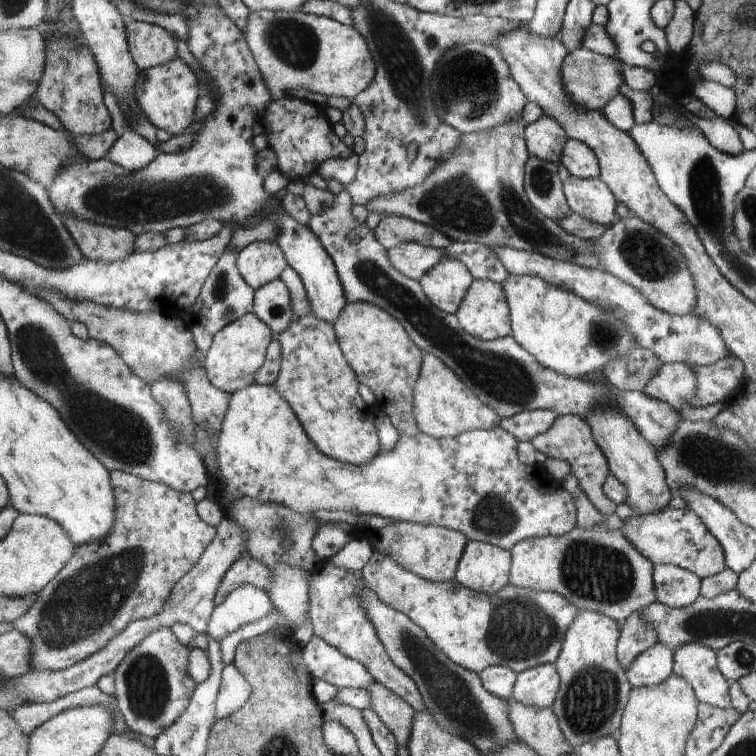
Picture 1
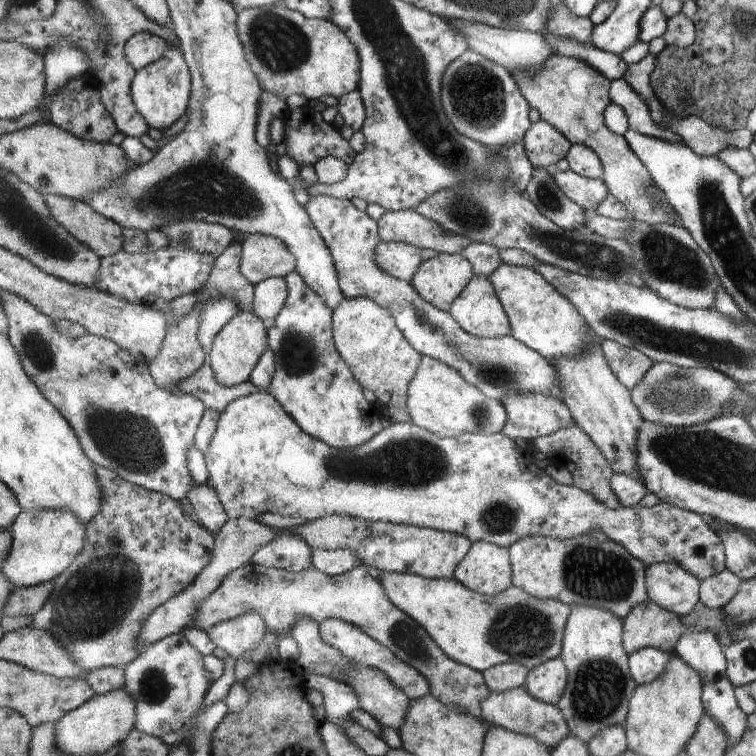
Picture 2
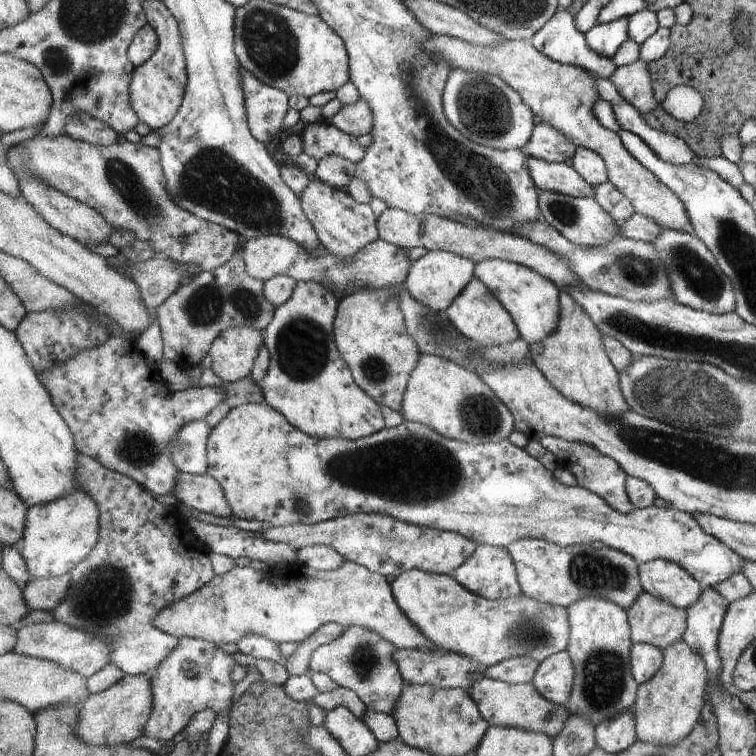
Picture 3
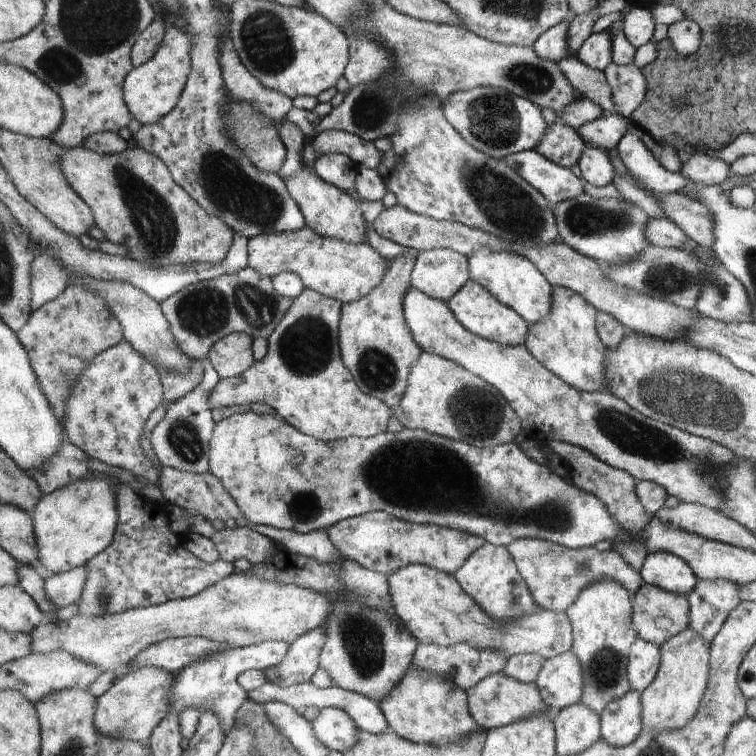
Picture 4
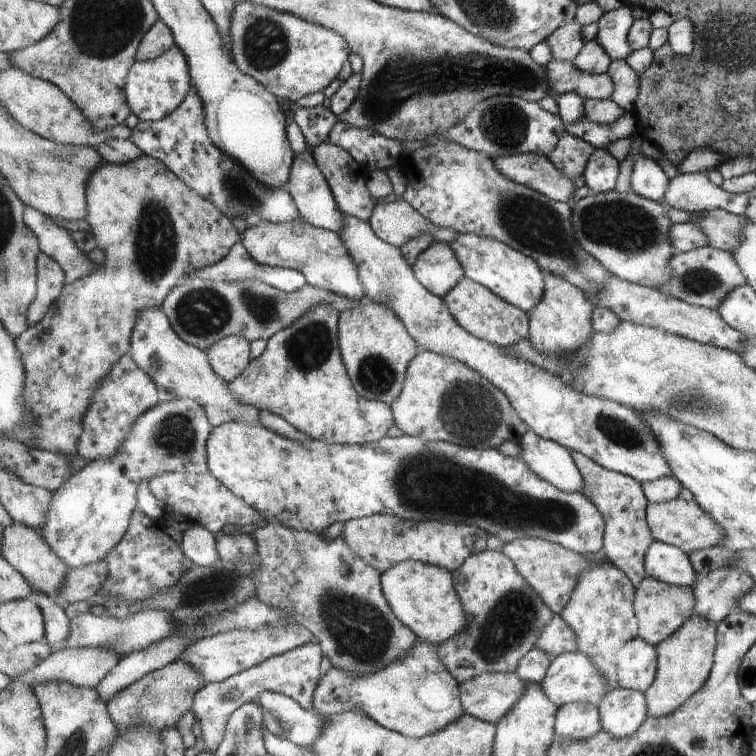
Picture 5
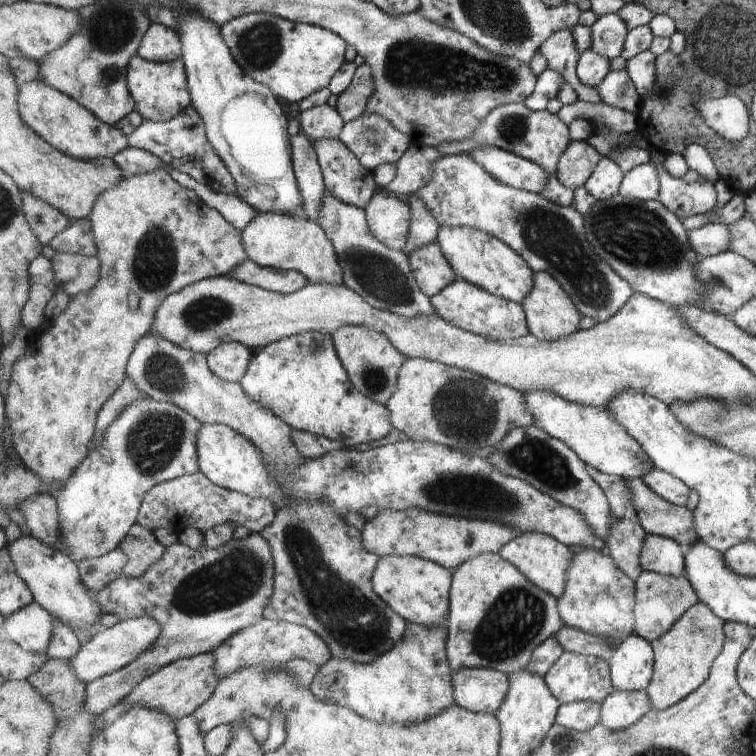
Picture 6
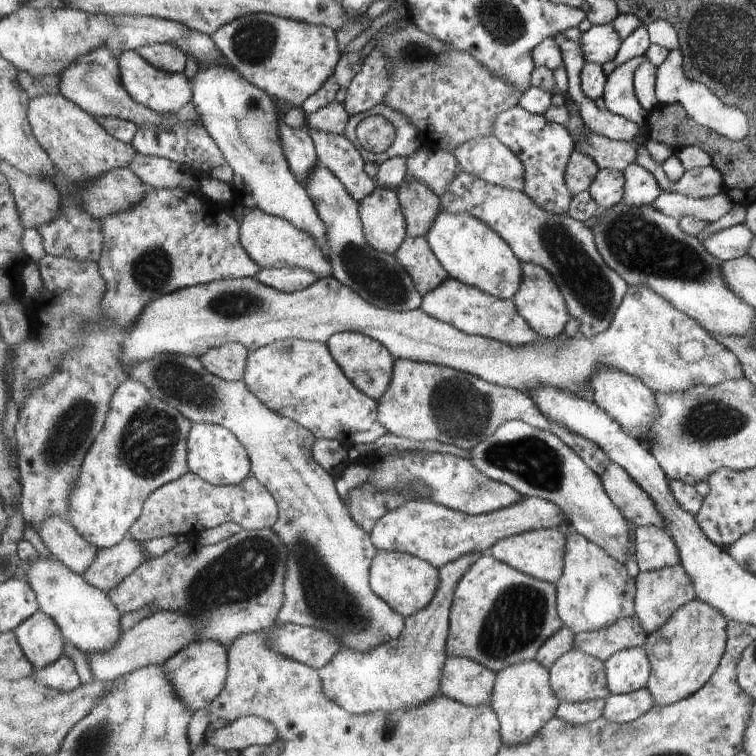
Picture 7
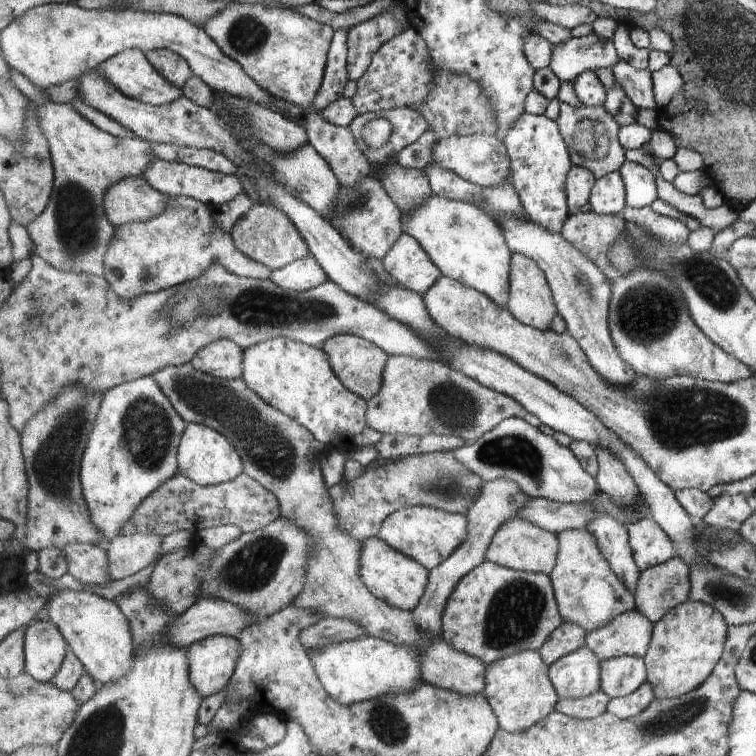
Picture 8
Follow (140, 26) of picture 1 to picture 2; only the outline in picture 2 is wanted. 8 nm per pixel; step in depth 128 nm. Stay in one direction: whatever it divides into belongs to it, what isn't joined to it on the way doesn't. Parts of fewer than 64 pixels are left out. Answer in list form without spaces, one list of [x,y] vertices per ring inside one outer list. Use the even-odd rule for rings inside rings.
[[[140,32],[130,38],[124,53],[138,71],[158,61],[164,55],[167,45],[168,42],[160,35],[152,32]]]

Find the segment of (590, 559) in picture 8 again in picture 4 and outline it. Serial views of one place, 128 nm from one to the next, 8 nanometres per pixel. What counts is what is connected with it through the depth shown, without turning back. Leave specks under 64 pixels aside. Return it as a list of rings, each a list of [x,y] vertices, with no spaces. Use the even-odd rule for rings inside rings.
[[[602,579],[581,592],[566,614],[574,631],[572,652],[583,666],[582,704],[601,715],[606,707],[631,689],[627,680],[628,649],[636,635],[632,628],[630,600],[626,588],[615,579]]]

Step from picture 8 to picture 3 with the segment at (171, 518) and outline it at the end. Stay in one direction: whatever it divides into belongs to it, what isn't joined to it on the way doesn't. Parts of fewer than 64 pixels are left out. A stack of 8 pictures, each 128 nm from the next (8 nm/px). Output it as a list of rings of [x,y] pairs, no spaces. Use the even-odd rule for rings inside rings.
[[[181,472],[177,476],[174,496],[177,502],[183,502],[201,513],[219,518],[234,516],[226,493],[212,476]]]

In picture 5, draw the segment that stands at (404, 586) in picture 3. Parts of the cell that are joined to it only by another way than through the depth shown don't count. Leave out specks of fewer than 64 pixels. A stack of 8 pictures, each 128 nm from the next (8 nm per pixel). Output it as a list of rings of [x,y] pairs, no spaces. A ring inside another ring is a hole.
[[[409,560],[393,566],[381,578],[385,599],[400,622],[409,626],[409,630],[413,630],[417,638],[438,647],[461,634],[469,624],[467,610],[457,594],[452,574],[449,570],[433,564]],[[559,615],[553,616],[553,620],[545,626],[535,649],[541,649],[554,657],[579,651],[575,632]]]

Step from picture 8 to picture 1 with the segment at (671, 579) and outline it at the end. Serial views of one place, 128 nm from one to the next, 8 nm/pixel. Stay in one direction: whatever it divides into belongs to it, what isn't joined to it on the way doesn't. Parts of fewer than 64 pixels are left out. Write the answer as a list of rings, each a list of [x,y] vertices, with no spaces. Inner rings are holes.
[[[641,611],[632,613],[620,624],[621,636],[618,646],[618,658],[627,672],[629,663],[645,649],[658,642],[658,632],[646,621]]]

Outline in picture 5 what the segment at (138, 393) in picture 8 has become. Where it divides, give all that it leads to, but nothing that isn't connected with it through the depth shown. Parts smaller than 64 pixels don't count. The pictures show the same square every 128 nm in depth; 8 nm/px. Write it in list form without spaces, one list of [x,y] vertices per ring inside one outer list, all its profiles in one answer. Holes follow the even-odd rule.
[[[170,397],[141,414],[129,430],[121,452],[113,458],[89,461],[53,494],[47,522],[40,531],[49,548],[69,568],[104,560],[129,530],[133,512],[139,506],[137,488],[141,480],[148,478],[151,482],[165,472],[210,472],[208,440],[213,430],[205,408],[193,398]]]

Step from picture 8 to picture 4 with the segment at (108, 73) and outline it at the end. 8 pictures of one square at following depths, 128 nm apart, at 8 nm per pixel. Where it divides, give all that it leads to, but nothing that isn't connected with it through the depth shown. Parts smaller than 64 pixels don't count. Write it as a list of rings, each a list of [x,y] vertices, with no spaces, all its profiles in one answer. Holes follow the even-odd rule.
[[[166,21],[166,38],[157,55],[145,65],[136,67],[124,83],[125,103],[141,125],[162,122],[176,110],[192,72],[192,40],[184,29],[171,27]]]

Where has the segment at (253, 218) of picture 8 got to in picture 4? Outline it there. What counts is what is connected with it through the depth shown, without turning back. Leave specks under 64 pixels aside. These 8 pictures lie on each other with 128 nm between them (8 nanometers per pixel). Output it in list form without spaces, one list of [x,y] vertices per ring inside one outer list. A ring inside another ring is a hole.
[[[307,227],[299,230],[299,232],[277,234],[267,232],[251,238],[249,242],[249,267],[259,272],[259,274],[271,278],[286,271],[295,272],[303,280],[306,288],[335,298],[345,305],[362,300],[365,296],[369,296],[373,290],[376,290],[377,286],[382,284],[387,271],[390,269],[390,261],[368,242],[365,244],[347,244],[347,242],[341,240],[320,236],[315,230]]]

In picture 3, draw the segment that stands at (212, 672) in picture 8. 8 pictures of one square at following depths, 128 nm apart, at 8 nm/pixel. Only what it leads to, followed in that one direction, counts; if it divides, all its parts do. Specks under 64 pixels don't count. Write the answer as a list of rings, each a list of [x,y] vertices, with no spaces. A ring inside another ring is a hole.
[[[136,675],[123,678],[106,692],[91,694],[79,712],[77,736],[89,746],[130,745],[145,736],[145,726],[153,713],[153,692],[149,676]]]

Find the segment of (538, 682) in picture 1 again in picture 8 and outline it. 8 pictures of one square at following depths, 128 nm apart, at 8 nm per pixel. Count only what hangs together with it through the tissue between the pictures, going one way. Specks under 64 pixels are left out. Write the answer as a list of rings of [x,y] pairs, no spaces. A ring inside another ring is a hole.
[[[587,646],[554,662],[550,678],[560,698],[578,699],[601,691],[602,663]]]

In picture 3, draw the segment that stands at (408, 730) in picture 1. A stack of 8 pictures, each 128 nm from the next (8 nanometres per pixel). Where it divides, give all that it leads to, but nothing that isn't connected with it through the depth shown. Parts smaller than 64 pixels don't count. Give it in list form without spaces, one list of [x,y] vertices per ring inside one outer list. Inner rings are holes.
[[[347,628],[339,640],[312,651],[308,671],[327,674],[339,686],[353,690],[369,710],[392,715],[406,684],[397,662],[393,660],[393,654],[399,653],[399,650],[371,630]]]

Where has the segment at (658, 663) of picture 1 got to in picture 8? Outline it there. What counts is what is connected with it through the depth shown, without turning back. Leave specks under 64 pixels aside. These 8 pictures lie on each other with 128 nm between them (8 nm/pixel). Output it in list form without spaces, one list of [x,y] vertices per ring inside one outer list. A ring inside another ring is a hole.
[[[621,655],[602,663],[602,690],[611,699],[632,693],[645,680],[647,667],[643,658]]]

